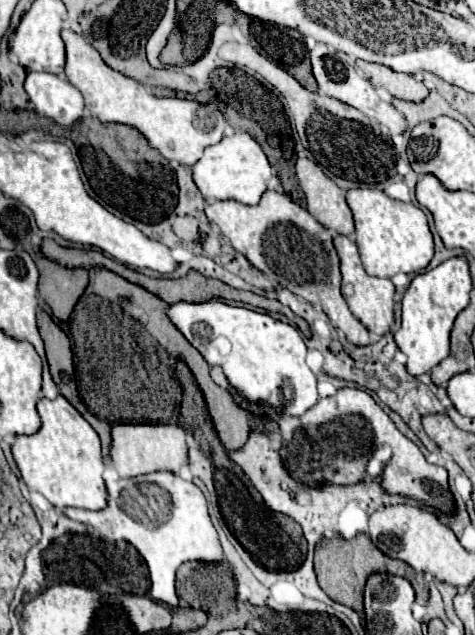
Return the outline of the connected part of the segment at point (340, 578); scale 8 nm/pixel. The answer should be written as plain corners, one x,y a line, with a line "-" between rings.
358,535
352,541
346,541
346,539
324,539
324,541
320,541
320,545
316,545
316,553
314,553
314,569
318,575
320,587
324,589
324,593
332,601
346,605
346,607
354,609
356,613
360,613
360,617
364,617
364,583
368,581
370,573
398,575
398,577
406,577
408,581
416,573
408,563
394,561
394,559
386,557
372,543
366,545
366,543
358,543
358,541
370,541
370,537

